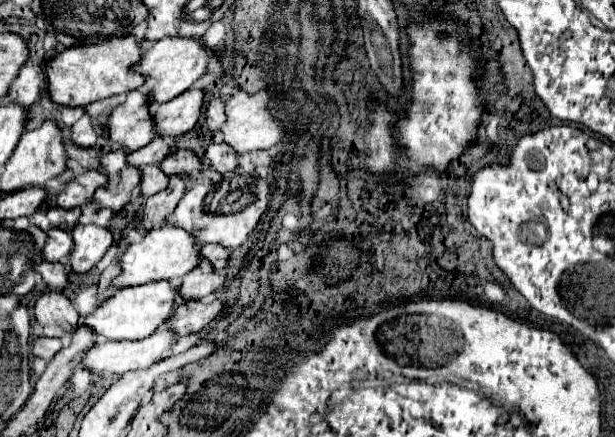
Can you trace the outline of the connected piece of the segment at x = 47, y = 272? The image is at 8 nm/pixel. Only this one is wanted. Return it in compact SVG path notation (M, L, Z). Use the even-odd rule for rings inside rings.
M42 262L42 264L36 266L36 270L40 272L42 280L54 290L64 290L64 288L70 286L68 268L60 262Z

